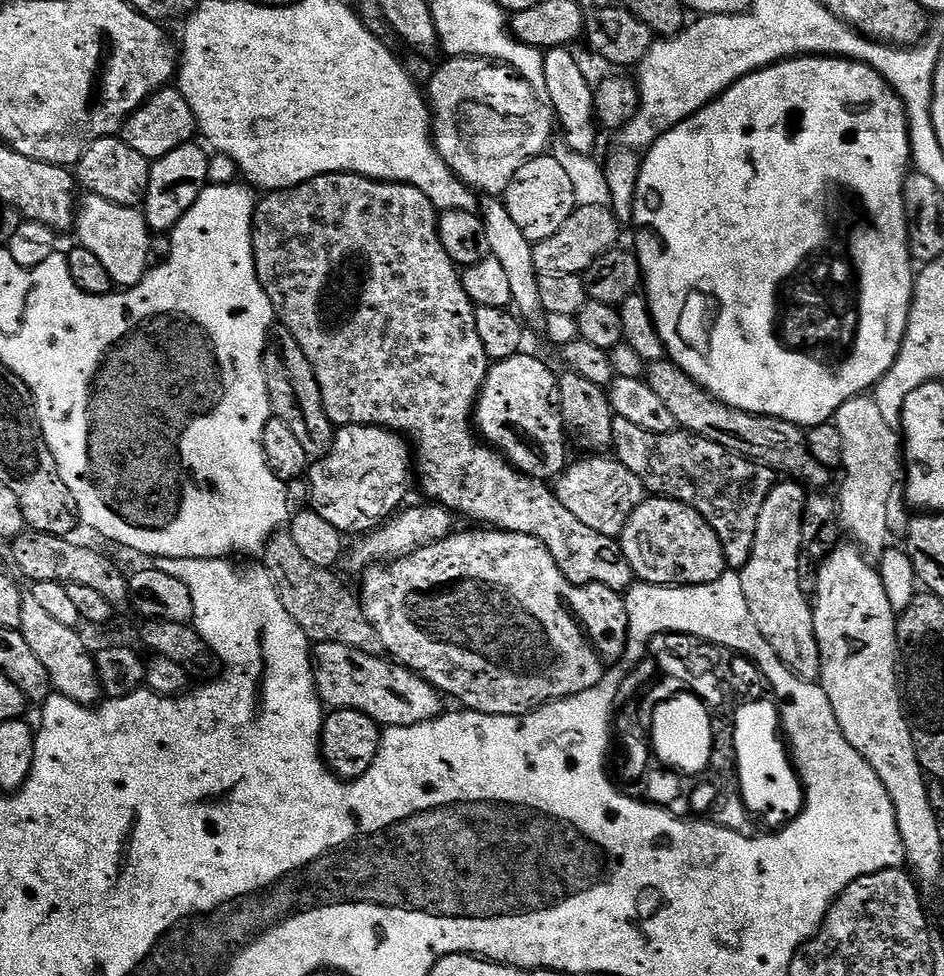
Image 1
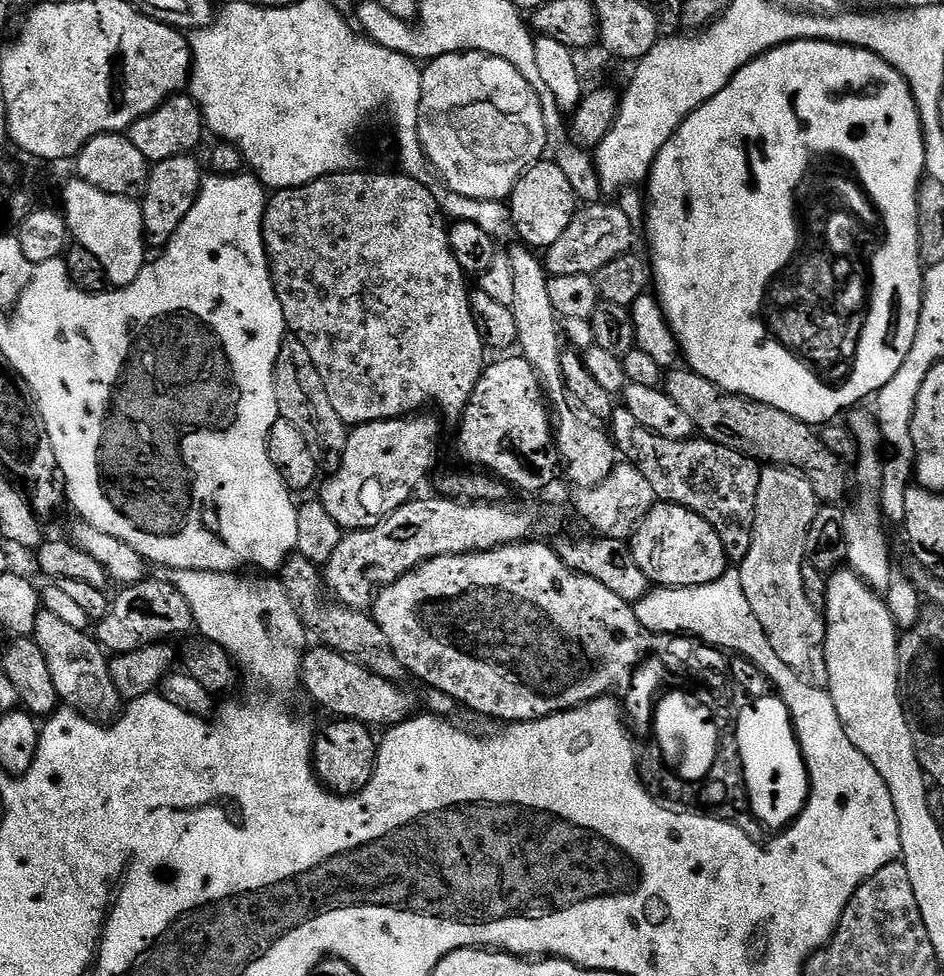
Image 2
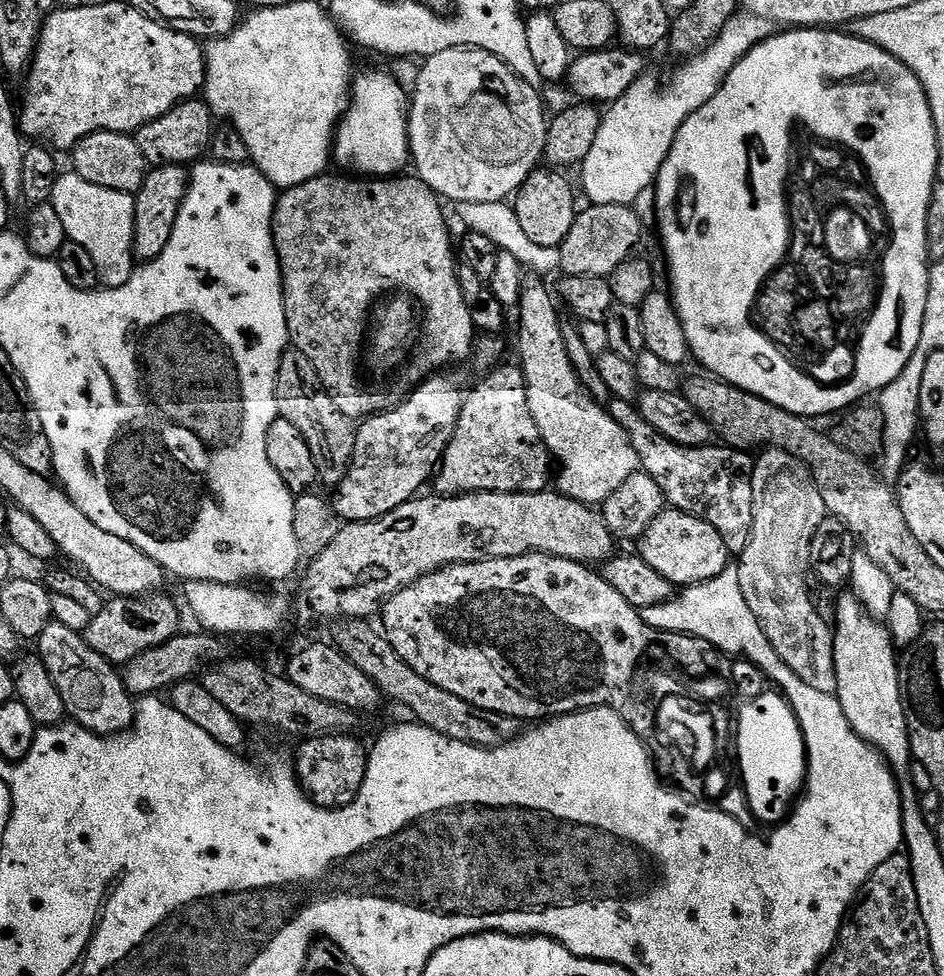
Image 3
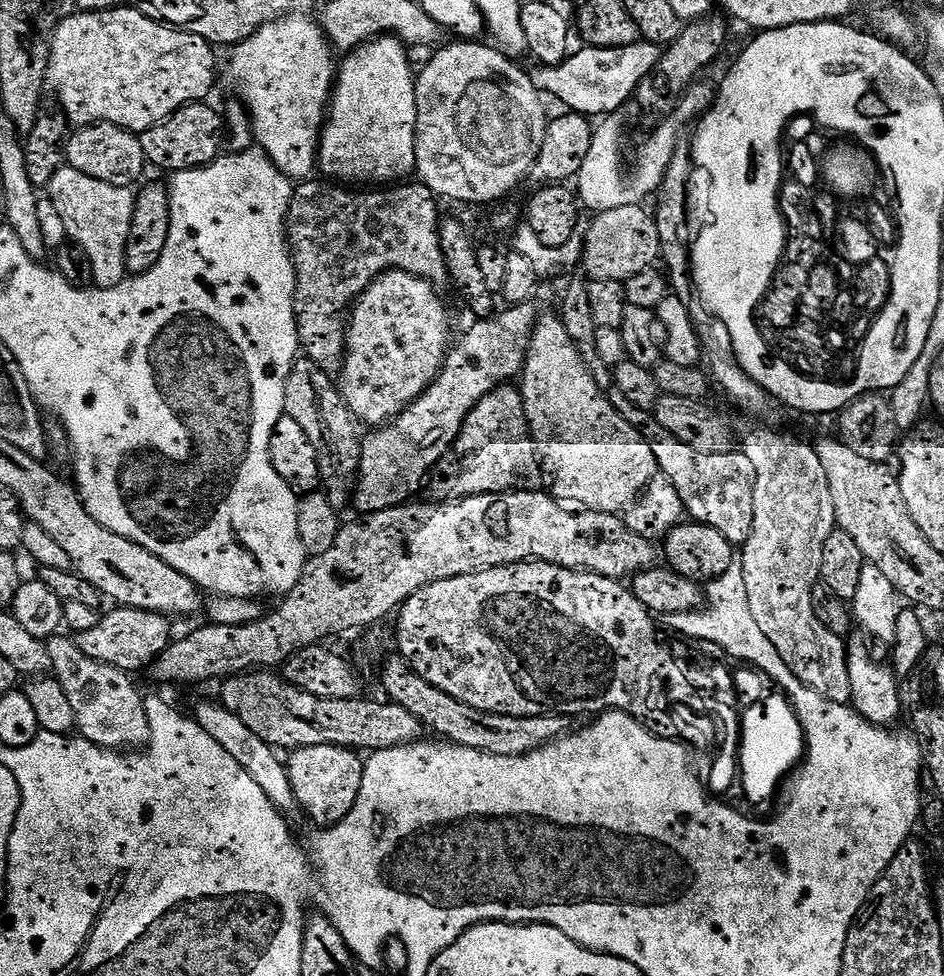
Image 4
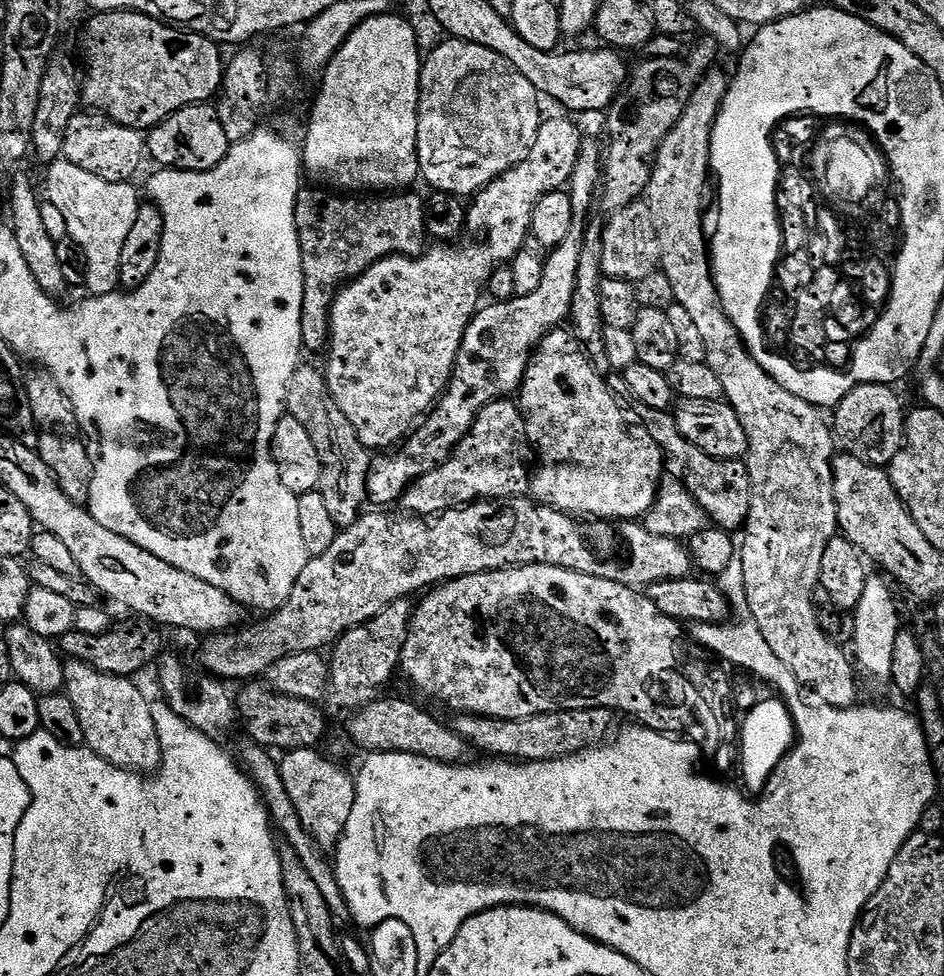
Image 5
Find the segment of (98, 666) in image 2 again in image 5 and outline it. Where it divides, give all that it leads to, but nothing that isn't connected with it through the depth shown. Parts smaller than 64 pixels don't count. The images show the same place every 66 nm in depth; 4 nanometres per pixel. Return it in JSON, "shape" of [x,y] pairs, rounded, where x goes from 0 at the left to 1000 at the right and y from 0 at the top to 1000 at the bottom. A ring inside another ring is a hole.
{"shape":[[[68,676],[68,709],[83,727],[89,762],[112,781],[135,791],[161,793],[168,788],[174,766],[169,762],[169,743],[163,740],[161,721],[135,693],[105,689],[99,680]]]}

